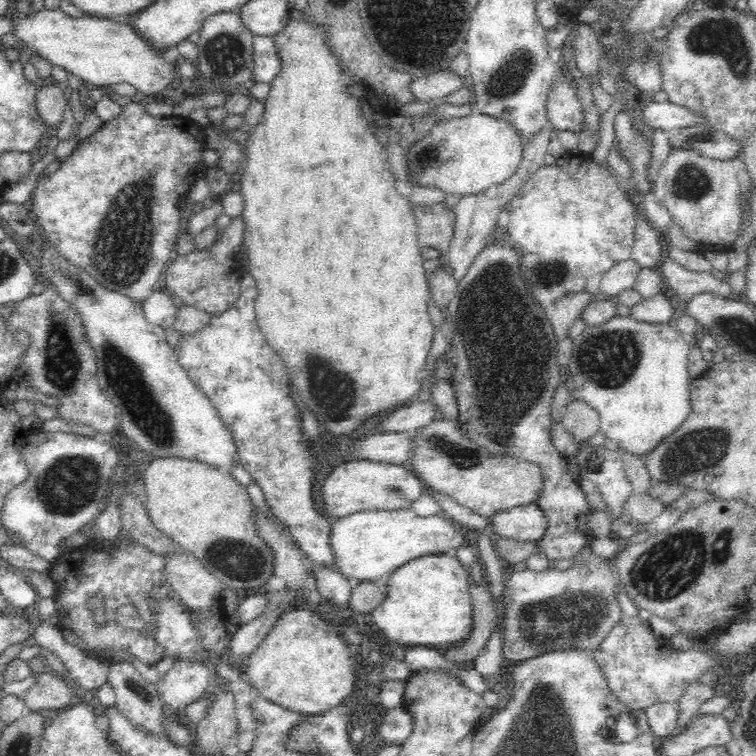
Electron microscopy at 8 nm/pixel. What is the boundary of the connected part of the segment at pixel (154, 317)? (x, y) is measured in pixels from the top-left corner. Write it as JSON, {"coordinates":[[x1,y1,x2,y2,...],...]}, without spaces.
{"coordinates":[[165,288,152,291,146,298,143,298,141,304,145,319,150,324,161,326,163,329,173,326,177,307]]}

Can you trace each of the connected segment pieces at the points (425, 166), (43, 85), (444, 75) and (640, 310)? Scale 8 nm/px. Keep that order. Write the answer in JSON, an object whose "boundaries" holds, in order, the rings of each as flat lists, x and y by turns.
{"boundaries":[[[473,111,469,116,444,118,420,141,405,151,412,184,444,190,463,197,500,184,518,172,527,138,519,128,502,118]],[[52,78,46,81,39,80,35,106,51,131,61,124,66,105,67,99,60,84]],[[449,66,426,76,416,77,412,82,415,99,422,102,447,98,460,88,464,88,464,76]],[[663,291,650,298,642,298,630,308,629,316,644,322,669,324,674,320,674,312,672,300]]]}

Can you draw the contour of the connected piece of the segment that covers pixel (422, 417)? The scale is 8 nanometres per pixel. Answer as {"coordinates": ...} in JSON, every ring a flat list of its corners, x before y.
{"coordinates":[[420,397,410,400,402,408,398,408,394,414,384,418,380,426,376,426,376,432,409,432,412,433,418,428,430,426,436,419,438,407,429,397]]}

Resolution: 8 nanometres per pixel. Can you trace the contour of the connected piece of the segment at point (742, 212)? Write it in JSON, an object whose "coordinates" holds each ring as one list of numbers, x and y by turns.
{"coordinates":[[671,147,658,166,653,193,682,232,697,244,707,244,708,250,728,251,750,226,754,180,741,156,716,159,705,156,694,147]]}

